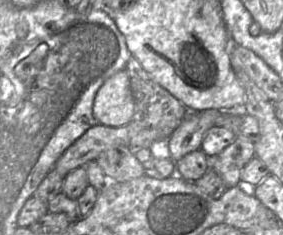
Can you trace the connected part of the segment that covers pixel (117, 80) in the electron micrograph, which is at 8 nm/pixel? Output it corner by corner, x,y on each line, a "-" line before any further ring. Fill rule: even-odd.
121,70
108,78
96,93
93,115
98,124
121,127
133,120
135,102
128,73

